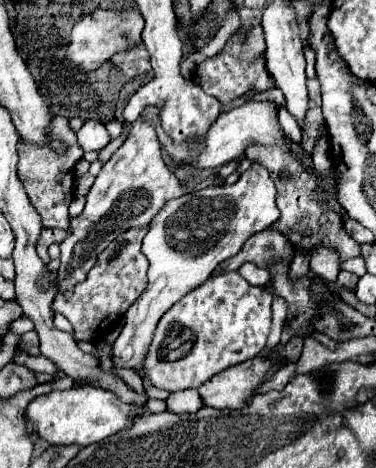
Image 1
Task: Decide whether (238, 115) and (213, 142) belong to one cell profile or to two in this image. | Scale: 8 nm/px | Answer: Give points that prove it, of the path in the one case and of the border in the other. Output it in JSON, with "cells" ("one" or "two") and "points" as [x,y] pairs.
{"cells":"one","points":[[228,131]]}

